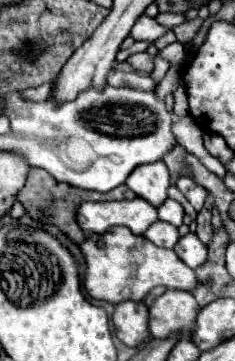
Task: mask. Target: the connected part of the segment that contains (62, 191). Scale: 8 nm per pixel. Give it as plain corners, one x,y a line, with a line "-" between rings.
32,168
28,172
26,184
18,192
18,200
24,204
26,212
34,220
38,216
46,224
56,224
76,244
82,244
84,242
84,232
76,224
76,210
78,210
78,206
82,202
86,202
86,200
94,200
94,202
102,202
102,200
134,200
134,198
136,198
136,194
132,194
132,190
128,190
126,184
124,186
118,186
116,190
110,190
108,194
100,194
100,192
92,192
92,190
76,190
76,186
68,186
66,182
56,182
56,178
52,178
46,170
40,170
40,168

